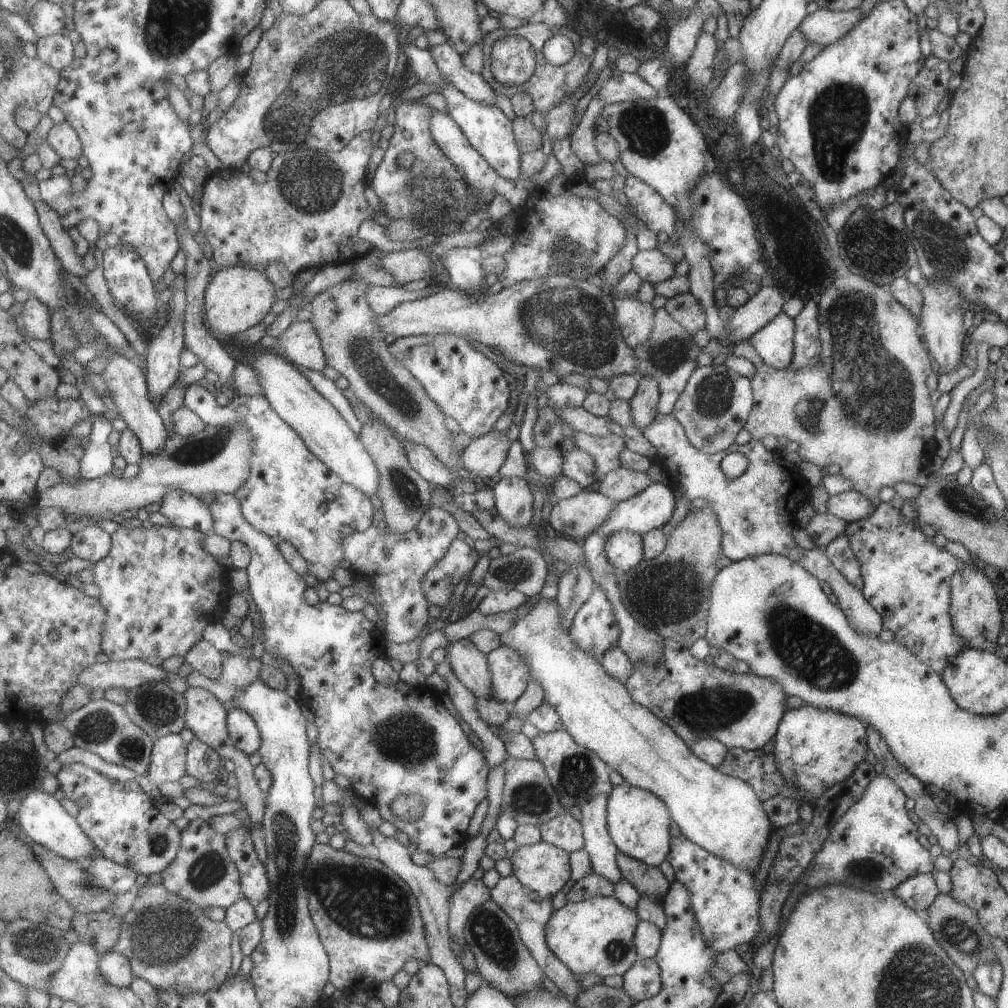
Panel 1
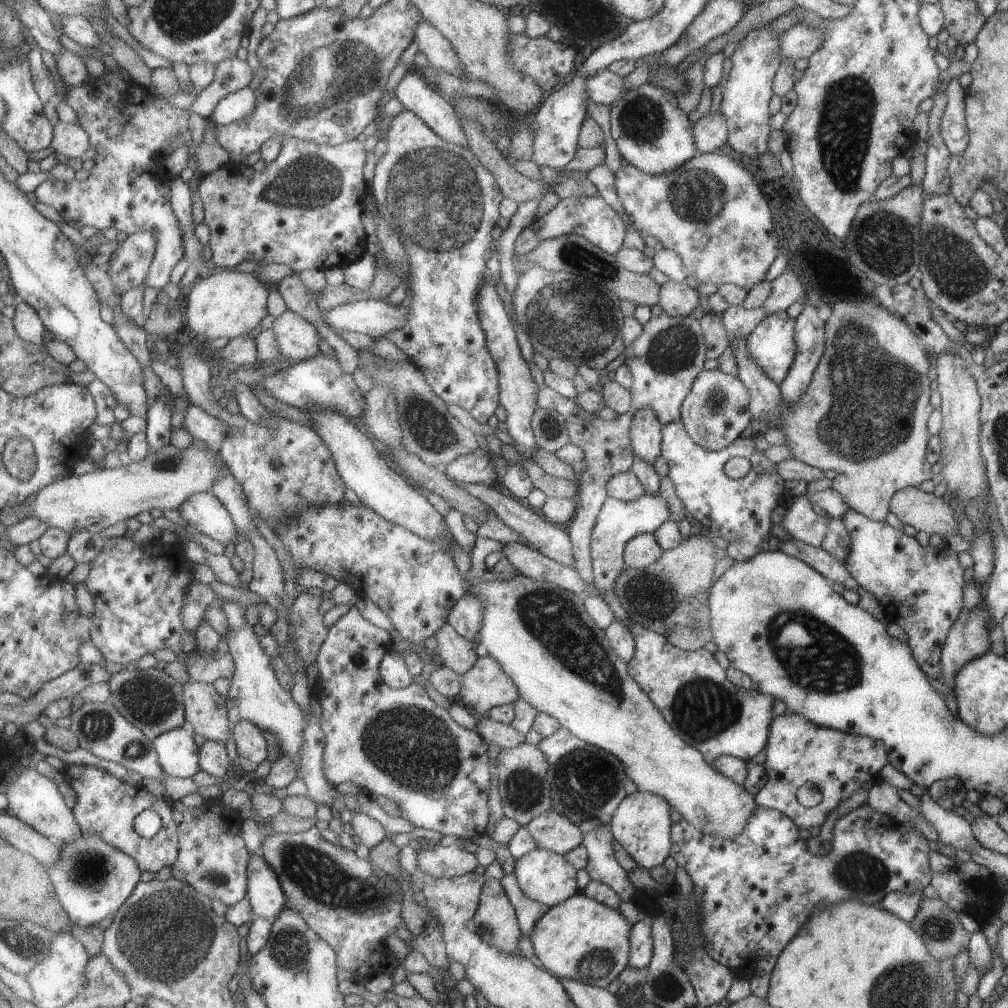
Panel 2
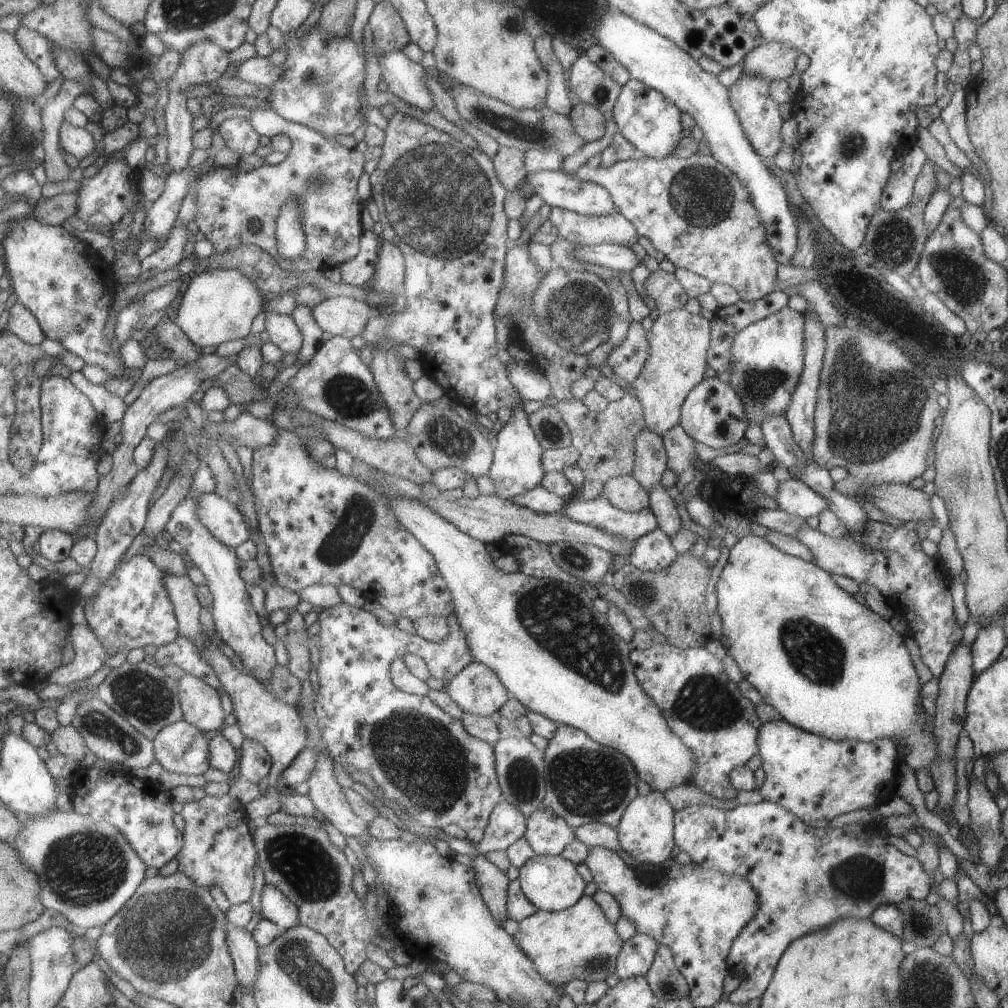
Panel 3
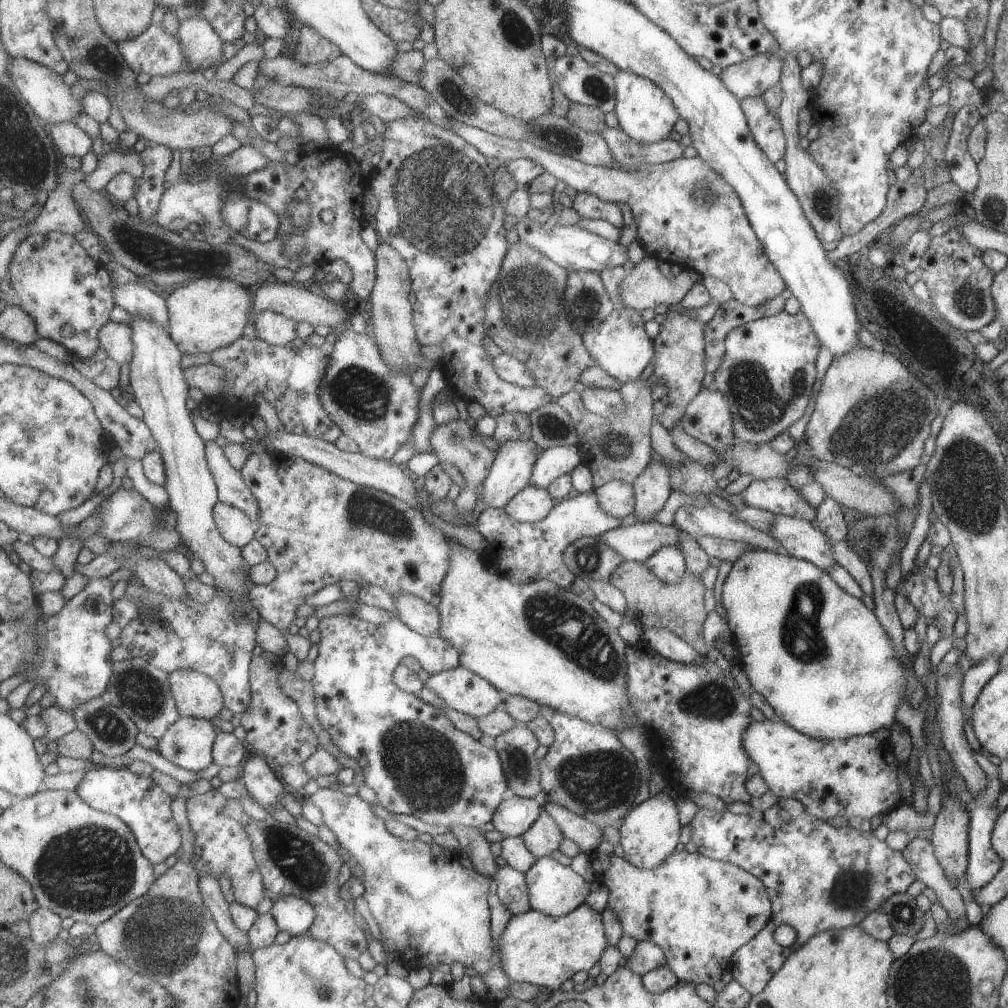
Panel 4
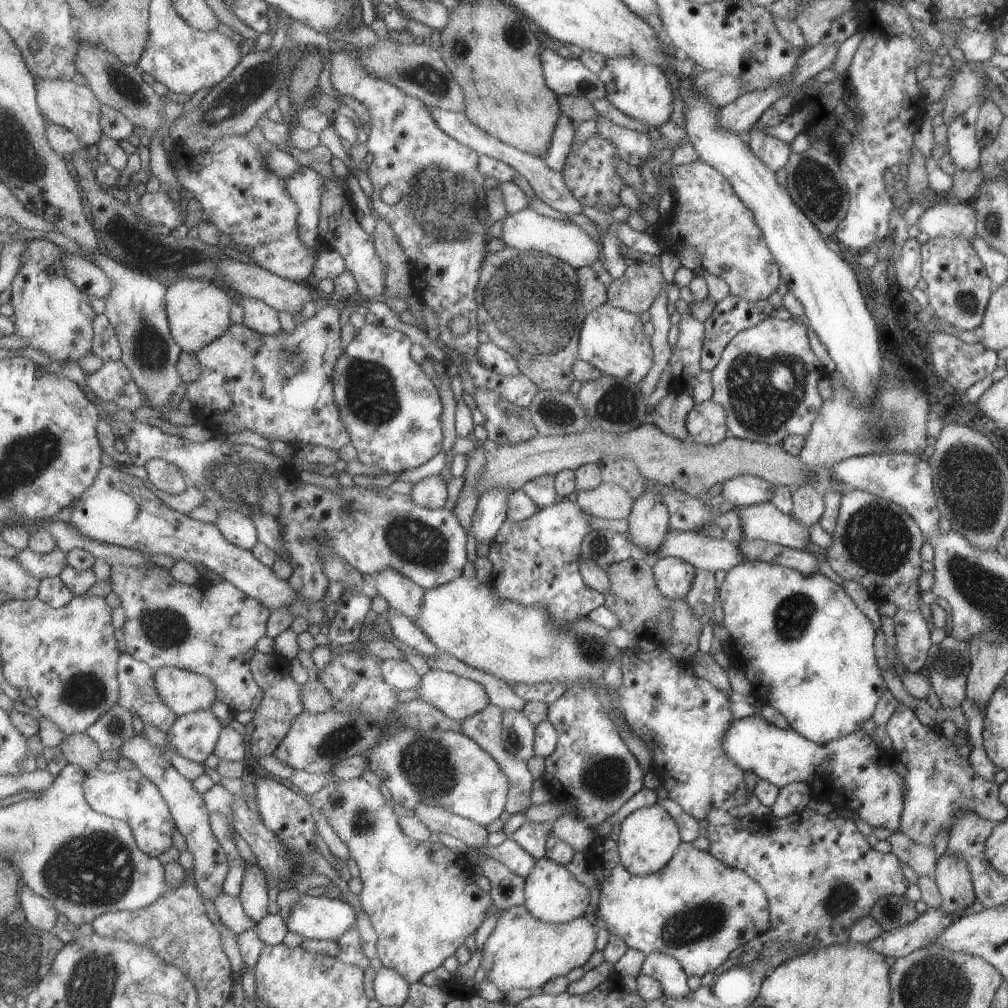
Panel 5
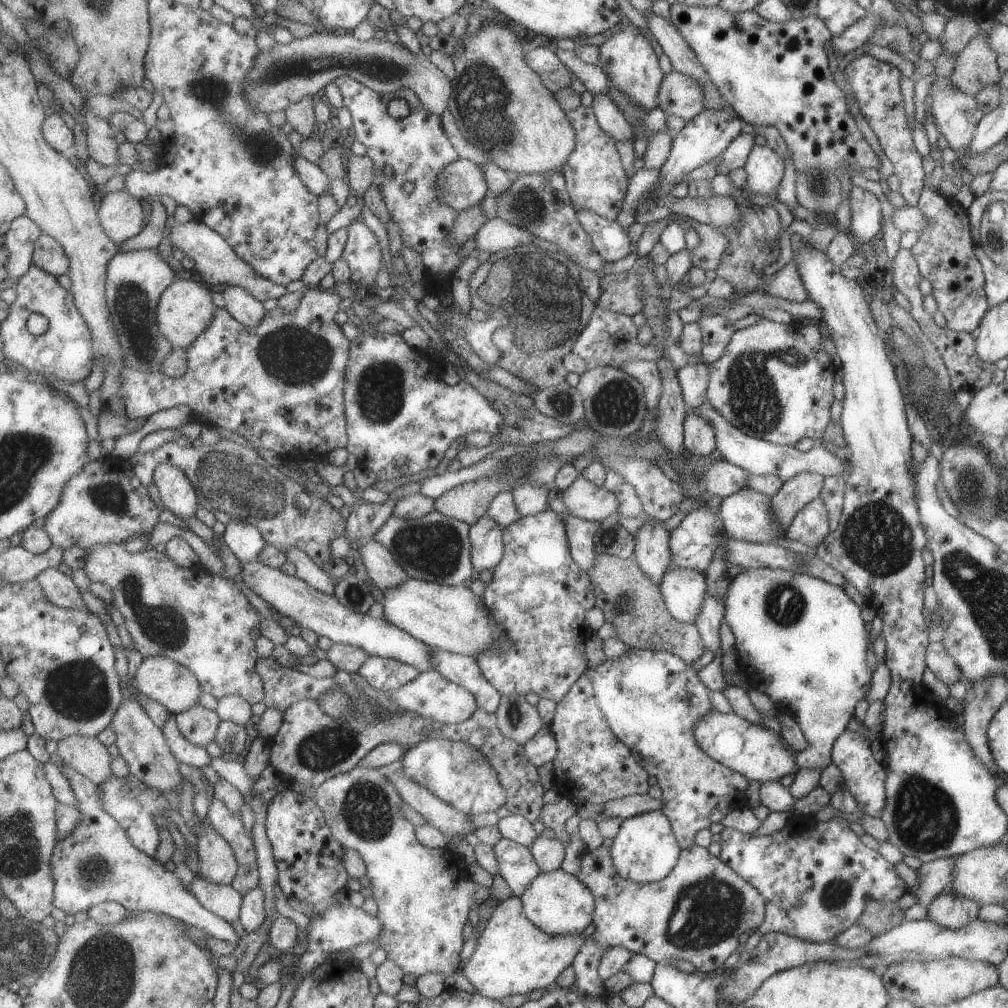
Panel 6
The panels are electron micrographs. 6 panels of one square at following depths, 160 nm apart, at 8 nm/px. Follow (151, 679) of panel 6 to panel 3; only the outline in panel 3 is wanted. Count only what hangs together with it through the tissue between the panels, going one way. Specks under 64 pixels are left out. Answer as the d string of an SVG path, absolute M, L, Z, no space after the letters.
M188 673L180 679L179 684L184 720L203 732L221 730L228 715L223 709L220 692L205 680Z

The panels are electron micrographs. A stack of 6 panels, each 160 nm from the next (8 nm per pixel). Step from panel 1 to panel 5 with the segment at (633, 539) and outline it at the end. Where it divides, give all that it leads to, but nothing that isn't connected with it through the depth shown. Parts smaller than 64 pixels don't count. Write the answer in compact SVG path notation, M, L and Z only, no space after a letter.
M661 557L652 561L655 586L668 599L684 598L691 586L695 569L677 557Z

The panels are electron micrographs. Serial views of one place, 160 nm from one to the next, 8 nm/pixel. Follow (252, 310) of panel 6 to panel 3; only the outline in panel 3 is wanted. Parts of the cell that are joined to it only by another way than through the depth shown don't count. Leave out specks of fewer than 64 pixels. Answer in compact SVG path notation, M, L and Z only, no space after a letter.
M269 312L266 314L265 338L281 351L297 354L304 346L304 335L293 316Z

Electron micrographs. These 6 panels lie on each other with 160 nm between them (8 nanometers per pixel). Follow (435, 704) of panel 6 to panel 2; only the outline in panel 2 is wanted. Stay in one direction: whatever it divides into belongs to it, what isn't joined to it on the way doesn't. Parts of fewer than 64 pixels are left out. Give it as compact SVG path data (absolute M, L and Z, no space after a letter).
M484 651L460 681L458 698L477 717L489 715L497 706L516 703L520 699L517 684L505 674L502 664Z

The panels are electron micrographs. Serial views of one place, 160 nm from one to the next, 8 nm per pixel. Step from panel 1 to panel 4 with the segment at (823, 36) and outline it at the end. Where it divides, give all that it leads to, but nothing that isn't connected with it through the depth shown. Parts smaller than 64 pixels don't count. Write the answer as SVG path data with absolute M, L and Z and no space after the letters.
M757 54L749 60L723 68L717 76L738 101L761 97L765 90L779 83L780 77L781 57L773 54Z

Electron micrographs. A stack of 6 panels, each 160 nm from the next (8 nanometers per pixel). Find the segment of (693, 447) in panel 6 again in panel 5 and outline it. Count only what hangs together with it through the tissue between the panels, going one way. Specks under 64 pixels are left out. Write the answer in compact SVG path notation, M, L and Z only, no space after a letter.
M713 399L695 403L685 415L685 428L693 443L716 445L727 435L726 414Z

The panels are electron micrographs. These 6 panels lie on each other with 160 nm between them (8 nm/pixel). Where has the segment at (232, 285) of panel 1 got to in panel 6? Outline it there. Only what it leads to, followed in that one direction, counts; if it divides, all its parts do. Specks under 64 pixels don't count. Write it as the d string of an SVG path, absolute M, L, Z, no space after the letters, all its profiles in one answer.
M176 280L165 293L158 306L158 321L162 331L176 347L186 349L191 346L207 329L213 324L218 312L215 302L213 302L213 292L209 290L204 280Z

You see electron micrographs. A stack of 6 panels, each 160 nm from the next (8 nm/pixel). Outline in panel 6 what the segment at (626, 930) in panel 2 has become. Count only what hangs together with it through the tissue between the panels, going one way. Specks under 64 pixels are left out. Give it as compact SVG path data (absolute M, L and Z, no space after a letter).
M513 895L497 904L477 947L461 969L483 996L501 1000L513 994L550 989L565 969L574 964L575 954L586 944L581 933L552 935L541 930L527 915L521 897Z

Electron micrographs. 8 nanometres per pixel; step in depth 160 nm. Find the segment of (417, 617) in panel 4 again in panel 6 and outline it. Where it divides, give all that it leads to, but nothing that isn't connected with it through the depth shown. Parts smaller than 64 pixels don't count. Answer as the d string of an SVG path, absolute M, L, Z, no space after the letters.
M374 538L368 541L360 552L367 576L380 591L399 587L411 578L405 568L398 564L394 554Z

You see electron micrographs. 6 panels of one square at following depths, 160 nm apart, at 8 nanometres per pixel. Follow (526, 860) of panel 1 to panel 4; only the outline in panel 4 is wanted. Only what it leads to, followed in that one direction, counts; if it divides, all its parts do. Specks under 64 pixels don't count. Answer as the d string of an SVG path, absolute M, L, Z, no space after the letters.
M549 856L538 858L537 863L526 873L526 880L532 909L551 918L561 918L573 913L589 894L589 883L575 874L571 866L563 866L561 862Z

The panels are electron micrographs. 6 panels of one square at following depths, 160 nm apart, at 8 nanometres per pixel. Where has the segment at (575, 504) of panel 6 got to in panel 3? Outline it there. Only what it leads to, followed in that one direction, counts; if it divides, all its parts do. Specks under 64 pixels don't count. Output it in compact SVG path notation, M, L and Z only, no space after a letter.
M630 475L608 479L602 496L617 510L637 512L648 507L648 494Z

